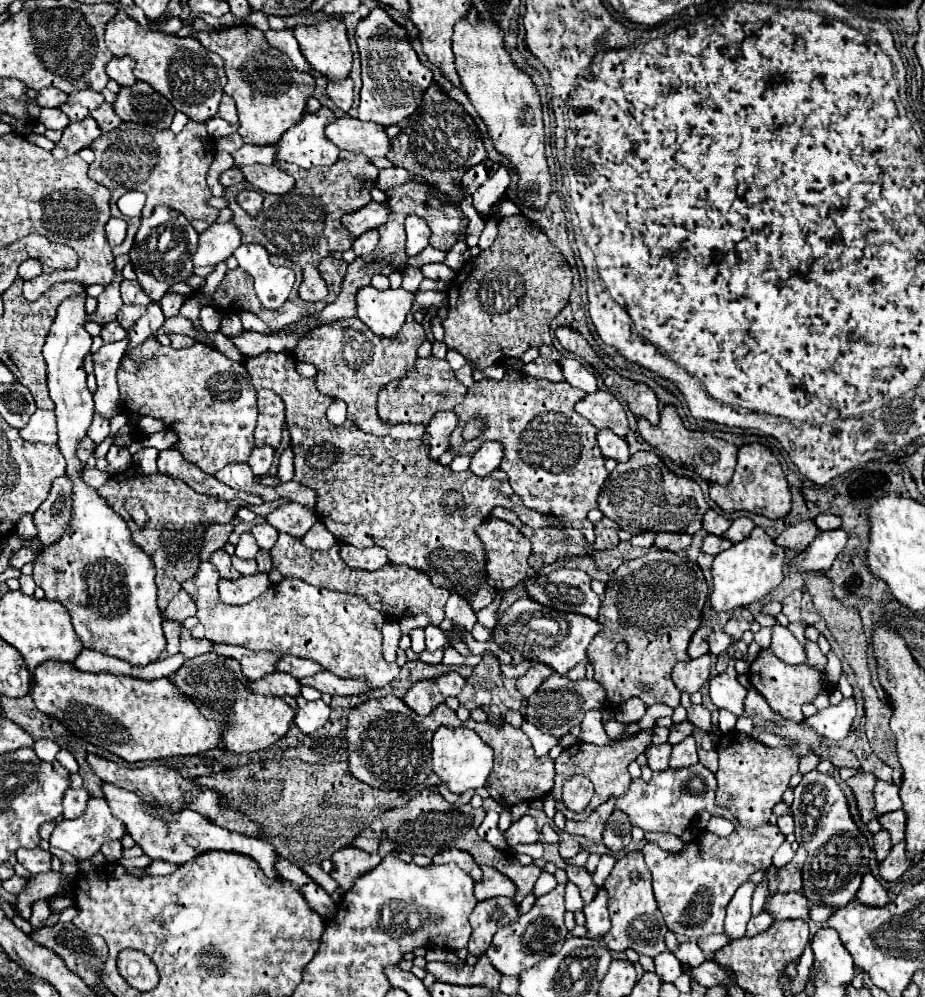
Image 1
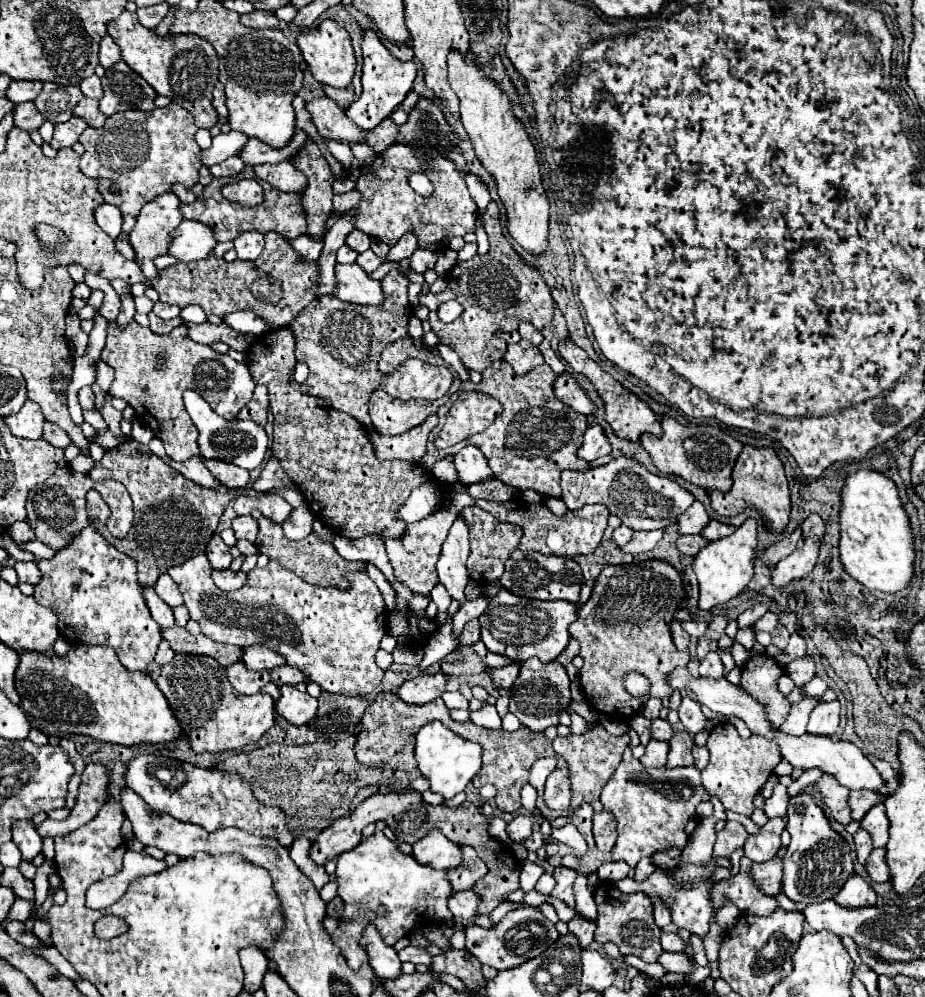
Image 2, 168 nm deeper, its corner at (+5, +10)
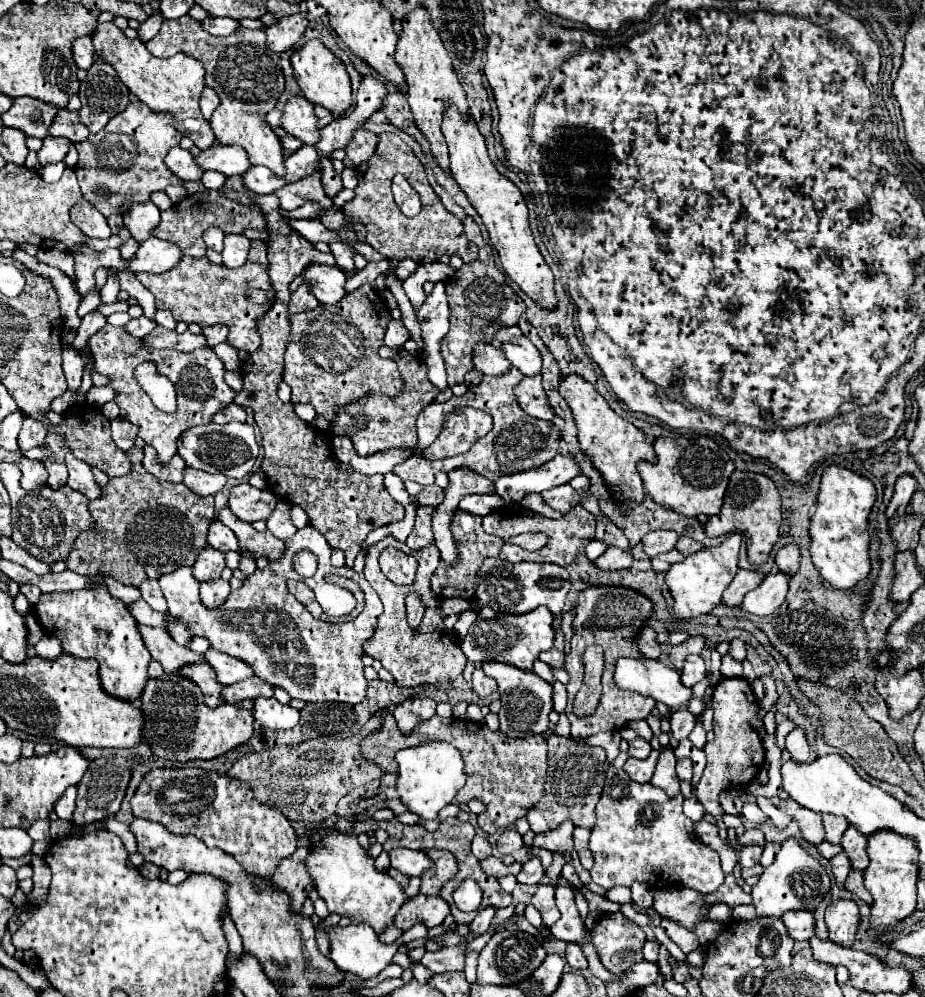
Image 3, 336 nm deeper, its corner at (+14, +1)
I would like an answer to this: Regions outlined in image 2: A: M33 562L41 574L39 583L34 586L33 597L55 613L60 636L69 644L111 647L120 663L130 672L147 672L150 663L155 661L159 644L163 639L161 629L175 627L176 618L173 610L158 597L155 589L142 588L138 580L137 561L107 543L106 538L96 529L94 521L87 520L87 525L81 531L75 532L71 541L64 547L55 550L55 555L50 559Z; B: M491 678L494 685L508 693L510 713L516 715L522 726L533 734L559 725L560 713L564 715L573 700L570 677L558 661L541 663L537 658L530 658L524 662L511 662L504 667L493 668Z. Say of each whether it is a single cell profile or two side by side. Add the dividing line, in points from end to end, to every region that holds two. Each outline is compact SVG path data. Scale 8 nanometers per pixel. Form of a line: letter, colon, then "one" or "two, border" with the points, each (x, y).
A: two, border (143, 588), (142, 595), (145, 604), (151, 617), (161, 628)
B: two, border (521, 662), (517, 679), (507, 692)

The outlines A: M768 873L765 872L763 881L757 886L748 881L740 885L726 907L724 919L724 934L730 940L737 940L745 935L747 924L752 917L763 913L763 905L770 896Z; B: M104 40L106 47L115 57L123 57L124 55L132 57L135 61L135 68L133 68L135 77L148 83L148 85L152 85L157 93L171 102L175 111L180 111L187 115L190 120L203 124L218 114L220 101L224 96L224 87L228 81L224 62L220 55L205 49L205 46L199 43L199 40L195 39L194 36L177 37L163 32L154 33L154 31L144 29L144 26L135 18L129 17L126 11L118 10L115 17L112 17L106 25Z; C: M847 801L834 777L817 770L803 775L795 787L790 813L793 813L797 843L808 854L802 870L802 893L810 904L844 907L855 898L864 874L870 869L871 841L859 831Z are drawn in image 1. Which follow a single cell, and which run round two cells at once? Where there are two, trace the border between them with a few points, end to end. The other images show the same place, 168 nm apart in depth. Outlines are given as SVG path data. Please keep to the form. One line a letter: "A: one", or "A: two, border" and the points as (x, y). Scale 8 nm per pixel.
A: two, border (758, 886), (751, 895), (750, 913), (752, 915)
B: one
C: one

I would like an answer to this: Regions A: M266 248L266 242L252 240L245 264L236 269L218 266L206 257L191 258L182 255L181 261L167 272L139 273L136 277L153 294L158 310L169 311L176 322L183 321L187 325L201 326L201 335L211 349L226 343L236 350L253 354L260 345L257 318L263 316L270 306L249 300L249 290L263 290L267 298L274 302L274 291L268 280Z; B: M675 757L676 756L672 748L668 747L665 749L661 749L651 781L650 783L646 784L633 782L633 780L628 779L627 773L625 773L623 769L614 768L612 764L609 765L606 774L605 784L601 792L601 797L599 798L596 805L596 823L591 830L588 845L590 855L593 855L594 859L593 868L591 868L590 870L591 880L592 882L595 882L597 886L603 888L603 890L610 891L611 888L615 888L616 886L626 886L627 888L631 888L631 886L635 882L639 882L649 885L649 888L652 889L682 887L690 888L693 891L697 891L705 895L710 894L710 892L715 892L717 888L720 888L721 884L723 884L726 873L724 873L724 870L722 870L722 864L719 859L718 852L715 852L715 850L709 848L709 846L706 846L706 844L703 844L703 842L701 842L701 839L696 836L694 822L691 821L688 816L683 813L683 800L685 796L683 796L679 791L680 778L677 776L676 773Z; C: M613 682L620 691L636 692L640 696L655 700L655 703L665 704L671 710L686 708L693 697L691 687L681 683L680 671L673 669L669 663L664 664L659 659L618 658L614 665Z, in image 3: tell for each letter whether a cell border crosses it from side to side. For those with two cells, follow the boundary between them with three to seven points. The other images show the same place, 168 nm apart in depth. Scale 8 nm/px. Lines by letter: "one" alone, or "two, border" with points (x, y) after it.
A: two, border (203, 329), (206, 326), (221, 324), (227, 330), (224, 342)
B: two, border (650, 783), (658, 787), (670, 798), (680, 793)
C: one

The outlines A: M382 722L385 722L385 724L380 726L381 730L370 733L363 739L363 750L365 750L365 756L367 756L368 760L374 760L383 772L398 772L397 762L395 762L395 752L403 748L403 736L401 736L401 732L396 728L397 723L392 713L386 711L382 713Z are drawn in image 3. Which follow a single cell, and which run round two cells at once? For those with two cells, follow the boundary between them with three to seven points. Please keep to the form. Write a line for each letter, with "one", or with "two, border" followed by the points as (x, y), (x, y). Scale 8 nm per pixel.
A: one

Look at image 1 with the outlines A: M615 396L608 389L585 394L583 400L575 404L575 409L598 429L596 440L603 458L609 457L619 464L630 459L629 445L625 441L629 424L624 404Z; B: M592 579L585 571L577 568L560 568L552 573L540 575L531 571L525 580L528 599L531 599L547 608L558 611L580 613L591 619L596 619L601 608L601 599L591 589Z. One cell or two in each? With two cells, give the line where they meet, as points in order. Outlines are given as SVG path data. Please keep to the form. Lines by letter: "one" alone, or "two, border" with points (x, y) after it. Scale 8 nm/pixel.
A: two, border (598, 430), (610, 428), (624, 438)
B: one

